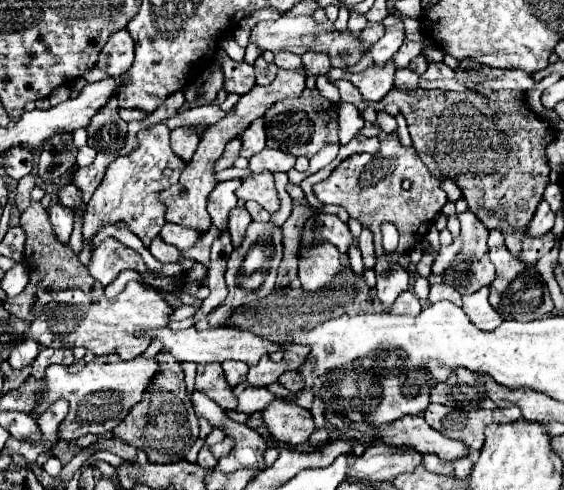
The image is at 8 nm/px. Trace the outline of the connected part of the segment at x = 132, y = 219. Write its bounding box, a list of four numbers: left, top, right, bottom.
[82,124,184,248]

